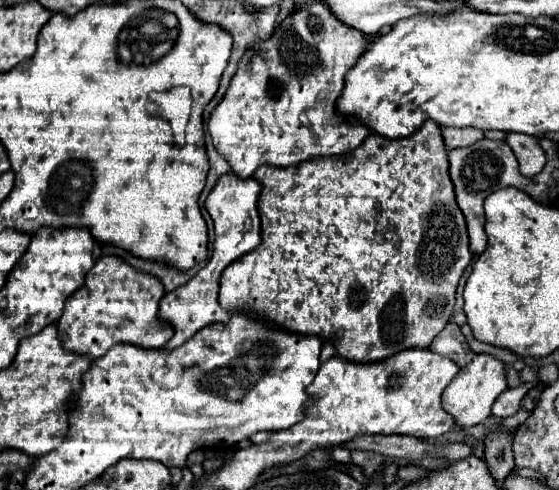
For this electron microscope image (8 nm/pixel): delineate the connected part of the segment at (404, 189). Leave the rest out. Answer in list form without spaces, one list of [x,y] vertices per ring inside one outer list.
[[[425,121],[413,135],[405,139],[385,139],[377,133],[371,133],[357,149],[347,155],[339,157],[321,157],[315,161],[305,161],[295,167],[287,169],[273,169],[269,165],[259,167],[253,173],[255,181],[261,183],[259,193],[259,217],[261,217],[261,245],[251,253],[233,261],[221,275],[221,289],[219,289],[219,303],[229,313],[251,313],[257,319],[281,327],[289,333],[301,335],[315,335],[321,341],[329,341],[335,347],[337,357],[349,359],[351,363],[377,363],[385,361],[399,351],[409,347],[427,347],[431,345],[433,337],[451,321],[453,305],[455,305],[455,291],[459,277],[471,263],[473,255],[469,251],[469,237],[465,217],[455,201],[453,183],[449,179],[449,161],[447,149],[441,143],[441,127],[433,121]]]

